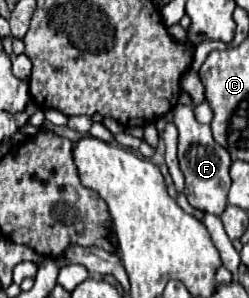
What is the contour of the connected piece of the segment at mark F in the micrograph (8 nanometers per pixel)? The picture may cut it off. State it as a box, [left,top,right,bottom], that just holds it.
[174,105,232,215]

